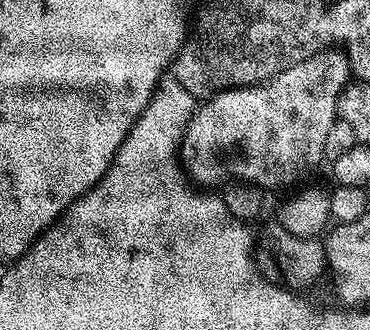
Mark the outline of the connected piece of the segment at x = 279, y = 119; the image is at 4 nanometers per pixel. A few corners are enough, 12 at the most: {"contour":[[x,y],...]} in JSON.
{"contour":[[317,53],[196,106],[196,184],[305,178],[351,78]]}

